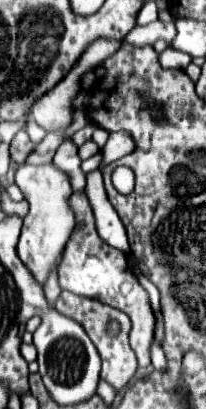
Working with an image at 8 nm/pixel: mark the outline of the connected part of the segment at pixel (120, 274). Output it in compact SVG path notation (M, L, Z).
M84 192L72 194L70 204L72 204L72 210L76 214L76 220L82 222L82 228L72 234L72 238L66 246L66 254L64 254L64 260L62 260L60 270L58 270L60 288L70 290L78 296L100 300L102 304L108 304L108 306L118 308L124 314L128 314L130 320L132 320L130 346L136 352L138 364L148 366L150 364L150 346L152 346L152 340L154 340L154 326L156 326L156 318L154 318L154 312L150 308L148 292L140 286L138 278L130 270L126 254L118 248L108 246L98 236L96 226L94 226L94 214L92 214L92 208L90 208L90 202L88 202L86 194Z

